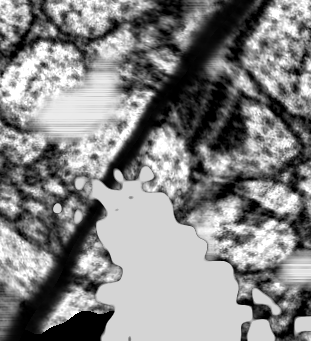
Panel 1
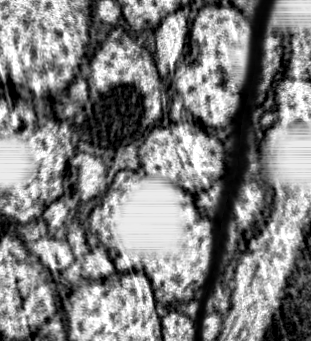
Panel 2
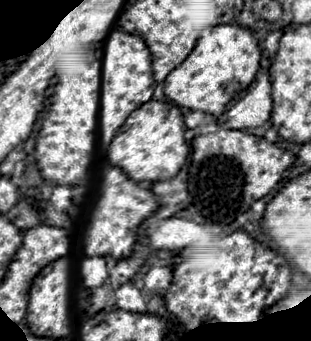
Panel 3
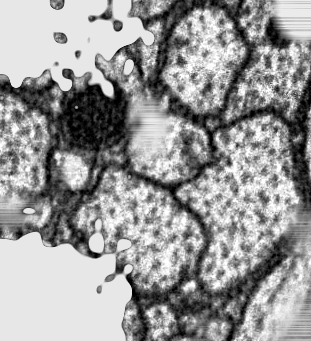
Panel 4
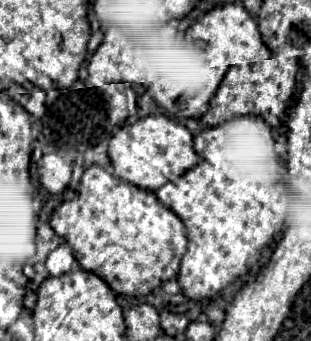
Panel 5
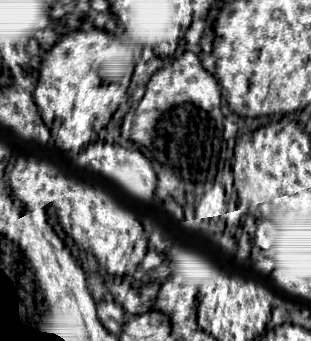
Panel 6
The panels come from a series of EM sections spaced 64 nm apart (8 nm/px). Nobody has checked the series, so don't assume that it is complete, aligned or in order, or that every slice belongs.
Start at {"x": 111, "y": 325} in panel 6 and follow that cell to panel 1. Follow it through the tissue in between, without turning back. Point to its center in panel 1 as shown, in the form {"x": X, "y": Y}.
{"x": 6, "y": 198}

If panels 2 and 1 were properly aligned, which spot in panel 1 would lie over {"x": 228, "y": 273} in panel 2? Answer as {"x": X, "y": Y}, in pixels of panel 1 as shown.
{"x": 53, "y": 246}

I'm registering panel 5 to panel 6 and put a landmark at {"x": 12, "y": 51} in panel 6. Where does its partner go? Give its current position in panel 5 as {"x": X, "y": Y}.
{"x": 286, "y": 15}

